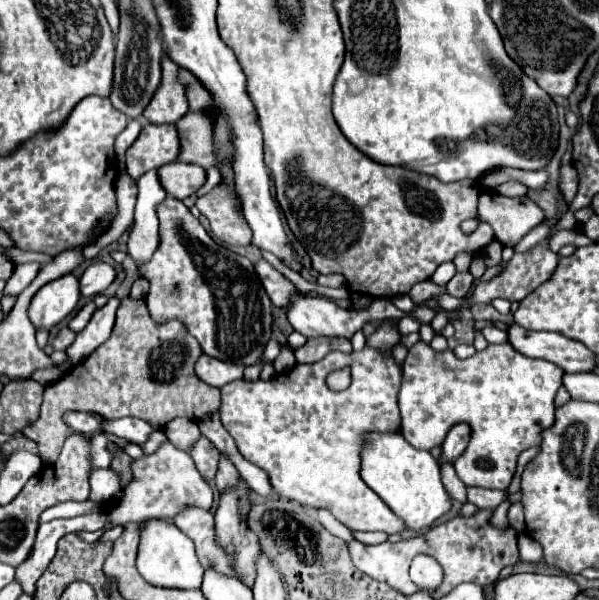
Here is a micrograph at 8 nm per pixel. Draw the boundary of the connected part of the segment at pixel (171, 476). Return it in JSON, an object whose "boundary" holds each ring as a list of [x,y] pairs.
{"boundary":[[[163,442],[157,452],[145,454],[131,464],[131,472],[137,480],[137,490],[135,493],[124,493],[124,497],[116,508],[107,513],[106,525],[97,532],[77,532],[79,537],[86,542],[98,540],[102,534],[118,525],[127,522],[140,522],[152,518],[174,517],[179,514],[179,510],[187,506],[199,506],[203,510],[211,508],[213,502],[213,490],[211,486],[201,478],[199,470],[195,468],[193,458],[175,448],[171,442]]]}

